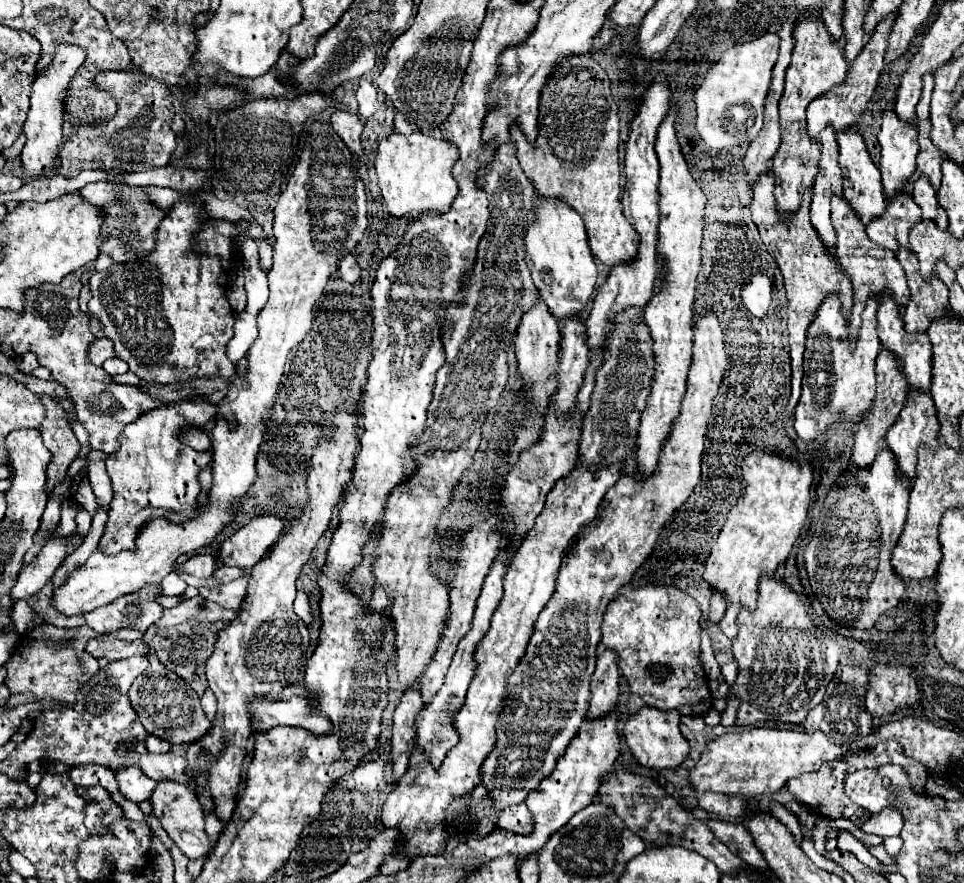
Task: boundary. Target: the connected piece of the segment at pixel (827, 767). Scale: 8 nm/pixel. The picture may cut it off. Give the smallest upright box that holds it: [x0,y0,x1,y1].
[785,754,869,818]

